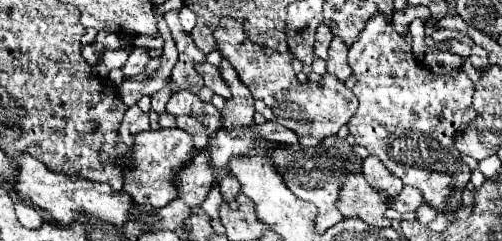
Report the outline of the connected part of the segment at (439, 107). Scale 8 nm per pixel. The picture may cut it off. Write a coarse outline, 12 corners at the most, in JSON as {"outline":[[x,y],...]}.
{"outline":[[385,17],[349,47],[355,143],[435,211],[471,179],[477,115],[461,69],[435,75]]}

